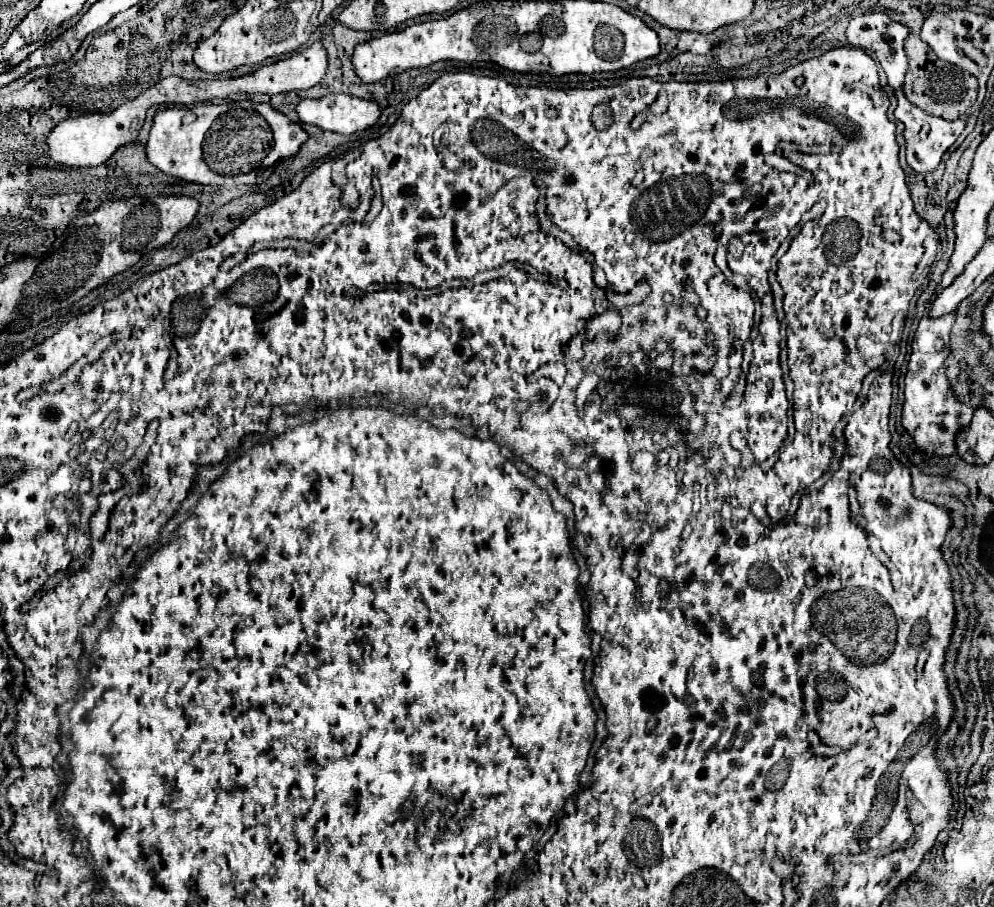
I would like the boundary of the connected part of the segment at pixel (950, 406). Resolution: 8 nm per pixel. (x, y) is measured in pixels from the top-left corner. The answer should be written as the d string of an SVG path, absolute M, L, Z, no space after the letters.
M927 314L921 318L919 328L915 332L915 340L913 340L913 354L909 360L909 370L905 376L905 404L903 404L903 416L901 422L905 426L905 430L911 434L911 438L915 440L915 446L921 454L927 456L951 456L955 454L955 436L967 428L967 424L973 418L973 408L959 402L955 398L955 394L949 388L947 382L947 370L945 370L945 358L949 354L949 330L953 326L955 314L947 316L947 320L927 320Z

